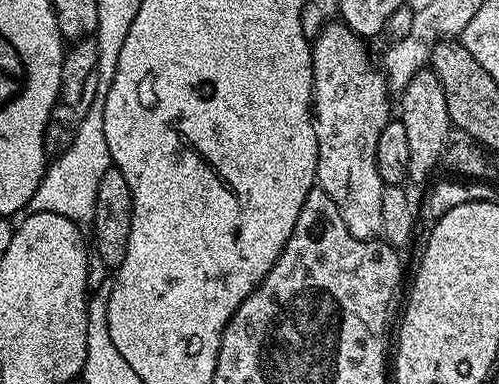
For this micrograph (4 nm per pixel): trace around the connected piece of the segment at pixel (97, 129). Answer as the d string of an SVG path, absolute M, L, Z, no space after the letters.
M96 103L91 106L87 118L79 122L71 146L67 146L64 154L56 157L46 167L45 176L39 182L35 194L31 194L27 205L28 211L54 212L75 221L79 226L88 225L93 219L99 178L107 174L112 163L111 150L107 146L107 134L103 134L103 110L101 104Z

